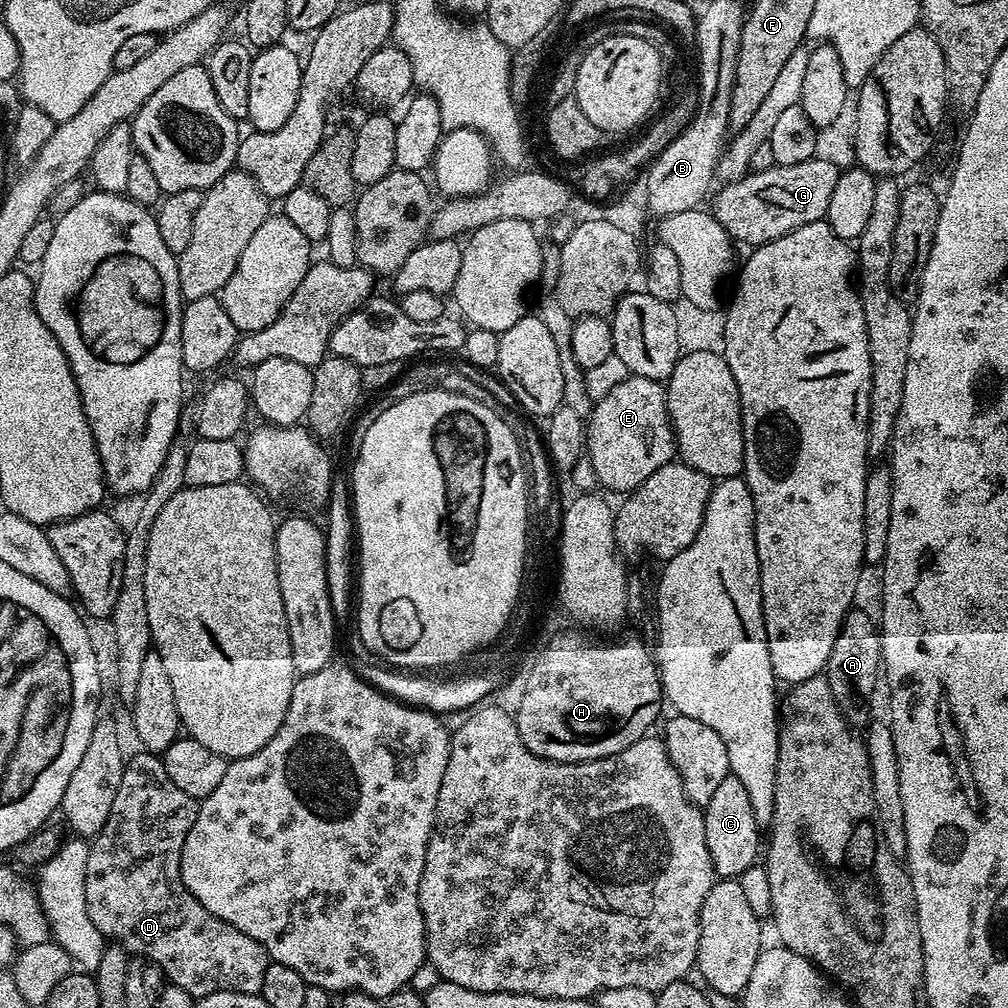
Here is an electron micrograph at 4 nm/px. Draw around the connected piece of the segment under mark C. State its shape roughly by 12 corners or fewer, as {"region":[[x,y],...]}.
{"region":[[722,778],[702,811],[717,877],[757,863],[762,828],[746,786]]}

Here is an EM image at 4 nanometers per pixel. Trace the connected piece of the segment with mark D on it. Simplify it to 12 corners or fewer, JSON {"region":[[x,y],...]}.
{"region":[[127,757],[88,850],[105,941],[194,998],[259,994],[268,952],[182,880],[198,802]]}

